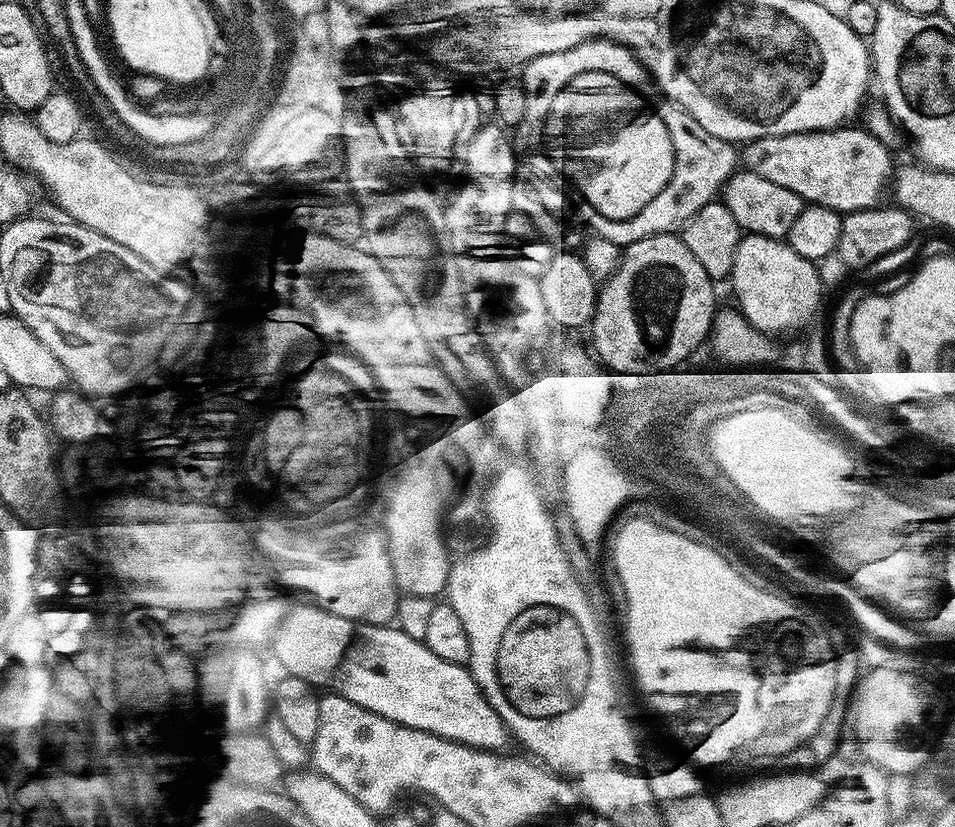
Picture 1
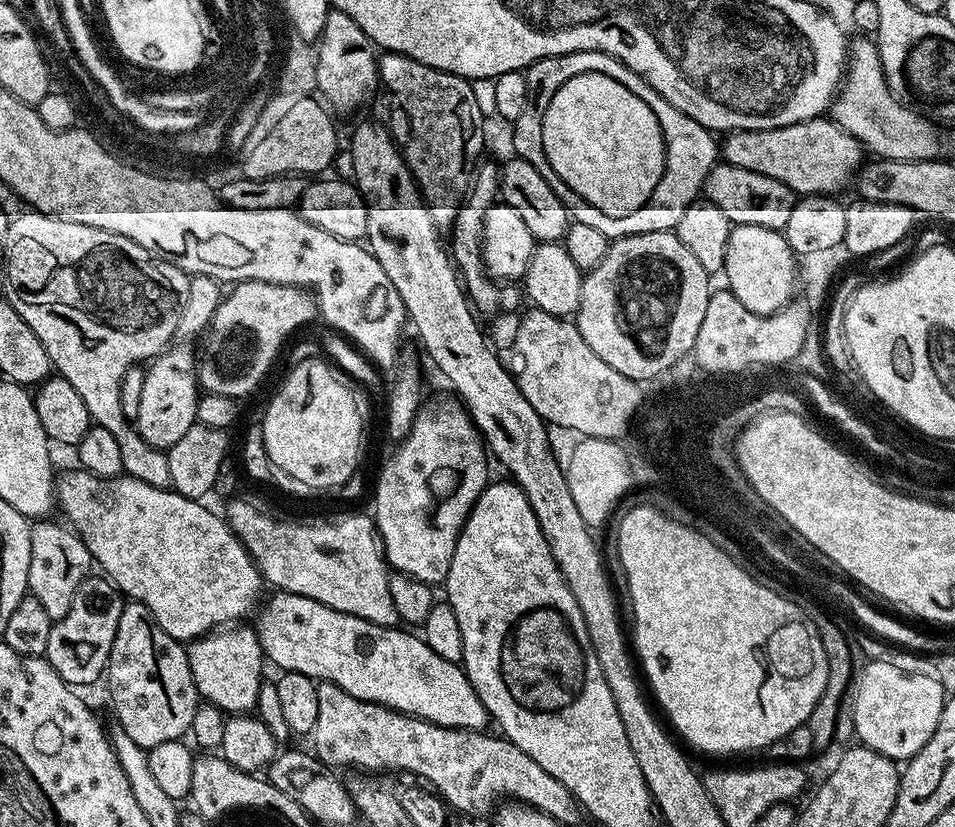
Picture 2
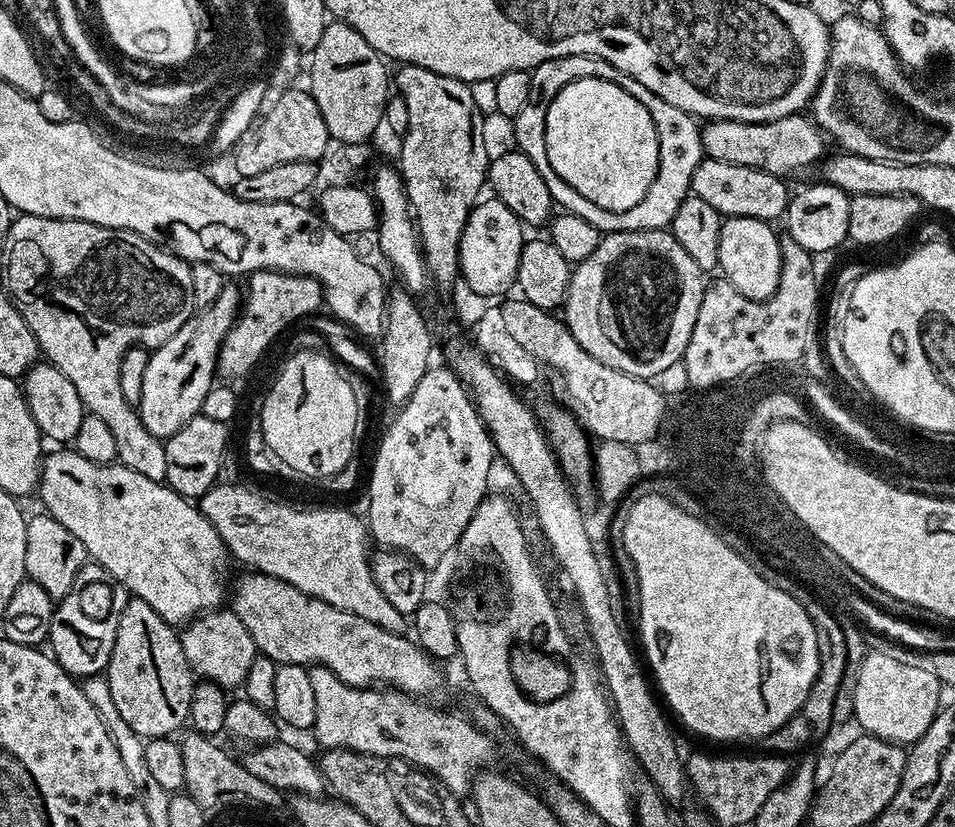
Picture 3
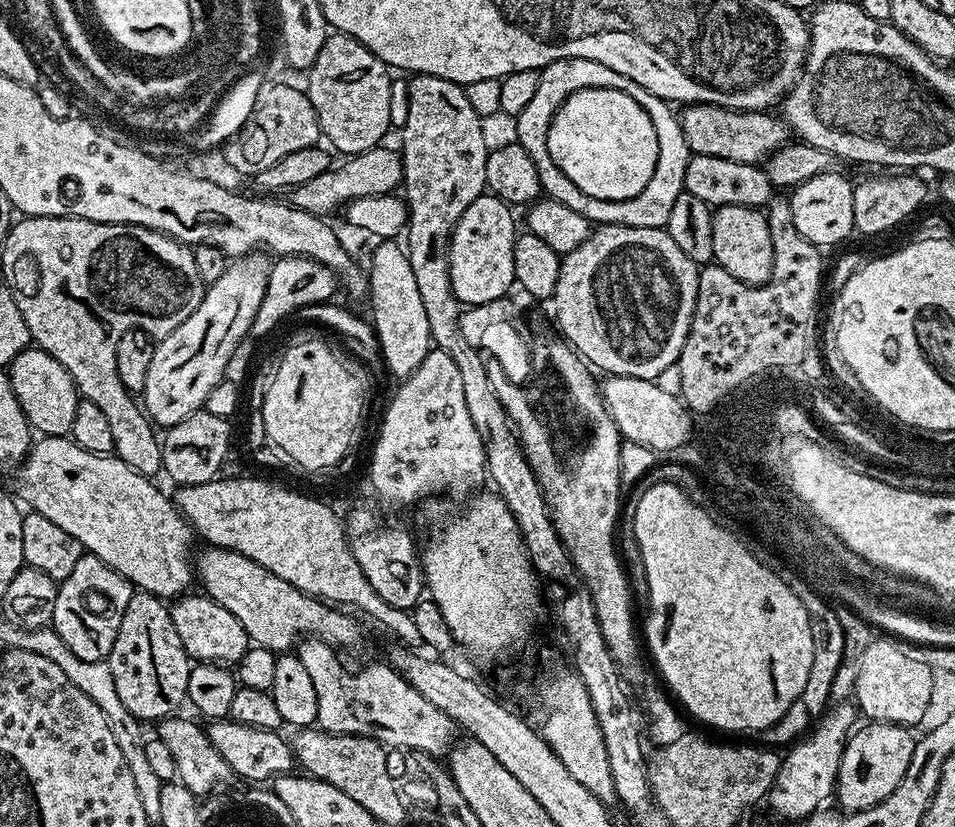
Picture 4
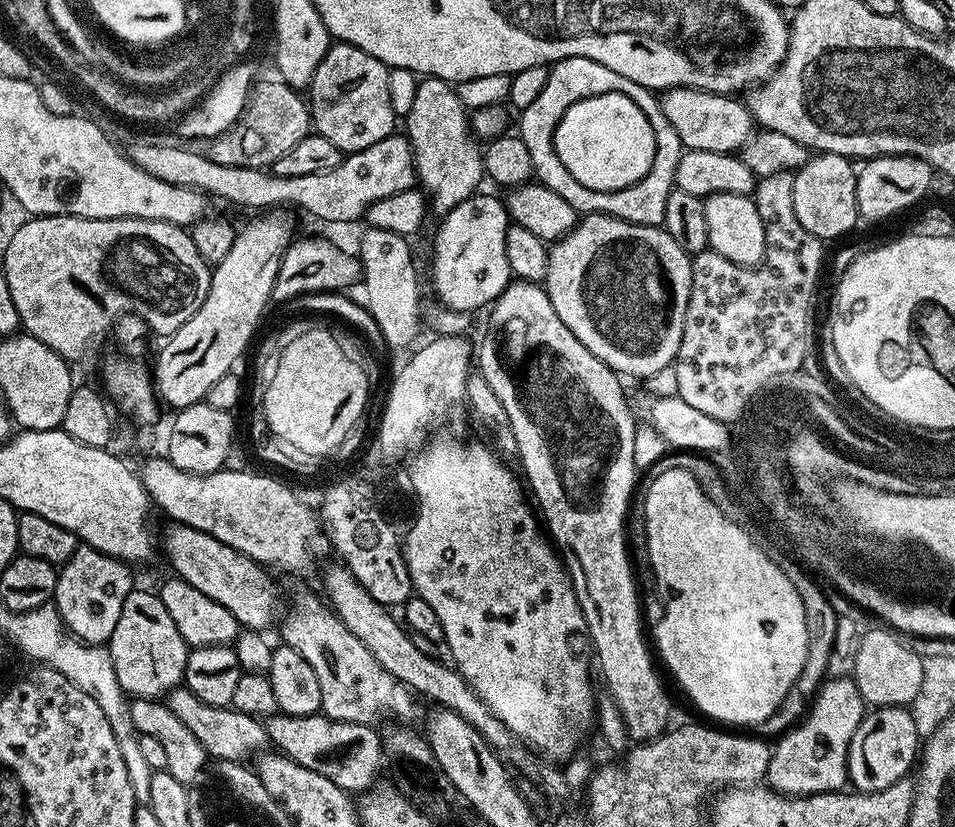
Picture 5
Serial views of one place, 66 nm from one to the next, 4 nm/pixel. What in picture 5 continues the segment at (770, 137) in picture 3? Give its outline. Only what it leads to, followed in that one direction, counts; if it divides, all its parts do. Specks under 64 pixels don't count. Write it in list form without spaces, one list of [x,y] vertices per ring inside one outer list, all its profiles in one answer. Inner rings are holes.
[[[665,88],[659,93],[660,109],[666,114],[666,122],[678,134],[681,145],[687,150],[710,150],[711,152],[739,153],[744,143],[754,135],[754,121],[745,103],[732,96],[723,96],[717,92],[707,92],[701,88]]]

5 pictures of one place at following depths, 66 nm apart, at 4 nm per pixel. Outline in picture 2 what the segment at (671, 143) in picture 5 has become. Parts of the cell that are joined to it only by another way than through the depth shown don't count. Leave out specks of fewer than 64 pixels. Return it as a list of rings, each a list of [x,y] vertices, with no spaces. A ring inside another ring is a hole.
[[[571,52],[561,56],[542,58],[526,69],[524,77],[526,78],[526,106],[522,109],[522,114],[519,118],[511,125],[512,148],[516,151],[513,153],[519,159],[530,162],[530,166],[534,166],[534,170],[538,170],[538,174],[542,174],[542,178],[546,178],[546,182],[550,182],[550,190],[554,190],[554,194],[558,194],[560,201],[568,207],[571,219],[575,223],[582,226],[591,226],[594,230],[606,234],[609,241],[617,240],[623,236],[633,236],[634,234],[675,230],[678,226],[678,221],[682,218],[682,214],[686,214],[688,207],[697,203],[698,197],[703,193],[709,167],[717,163],[717,137],[709,129],[702,127],[698,122],[694,122],[674,106],[670,106],[670,102],[666,102],[666,98],[662,98],[662,94],[658,94],[658,90],[651,88],[642,77],[634,74],[634,70],[630,70],[622,62],[618,62],[618,58],[614,58],[610,54]],[[583,72],[604,74],[608,78],[620,82],[622,86],[626,86],[626,89],[630,90],[631,94],[636,94],[638,98],[642,98],[647,106],[650,106],[650,110],[654,112],[654,117],[657,118],[664,137],[671,143],[672,140],[676,143],[676,149],[672,148],[670,154],[665,158],[664,173],[655,186],[653,193],[650,194],[649,200],[644,205],[639,206],[638,210],[632,214],[627,214],[626,217],[611,217],[604,214],[597,207],[592,206],[586,198],[576,194],[554,172],[554,167],[550,166],[550,162],[546,158],[546,152],[543,150],[543,115],[546,114],[546,108],[549,106],[550,100],[554,98],[555,92],[560,87],[565,86],[566,82]]]

